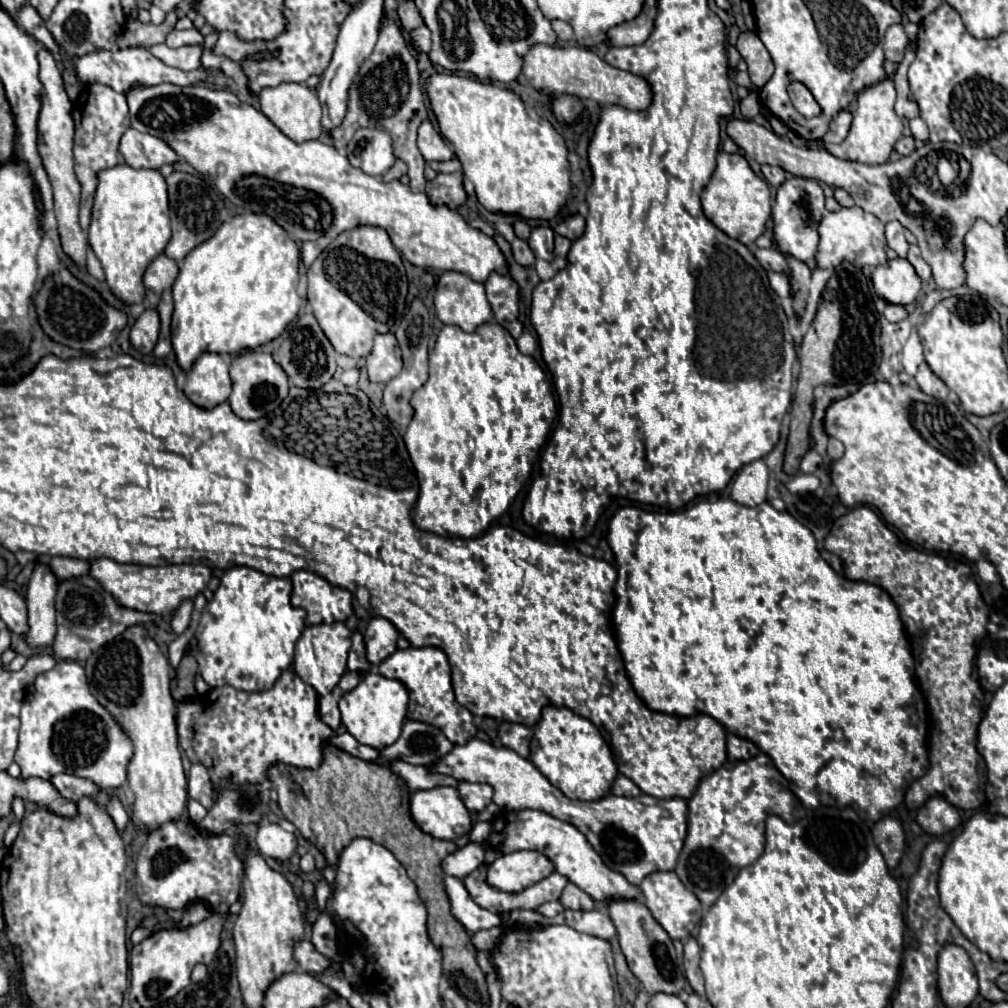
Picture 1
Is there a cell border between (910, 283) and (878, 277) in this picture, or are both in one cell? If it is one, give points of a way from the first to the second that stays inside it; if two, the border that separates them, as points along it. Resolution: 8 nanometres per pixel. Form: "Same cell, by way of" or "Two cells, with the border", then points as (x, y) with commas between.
Same cell, by way of (887, 288)

